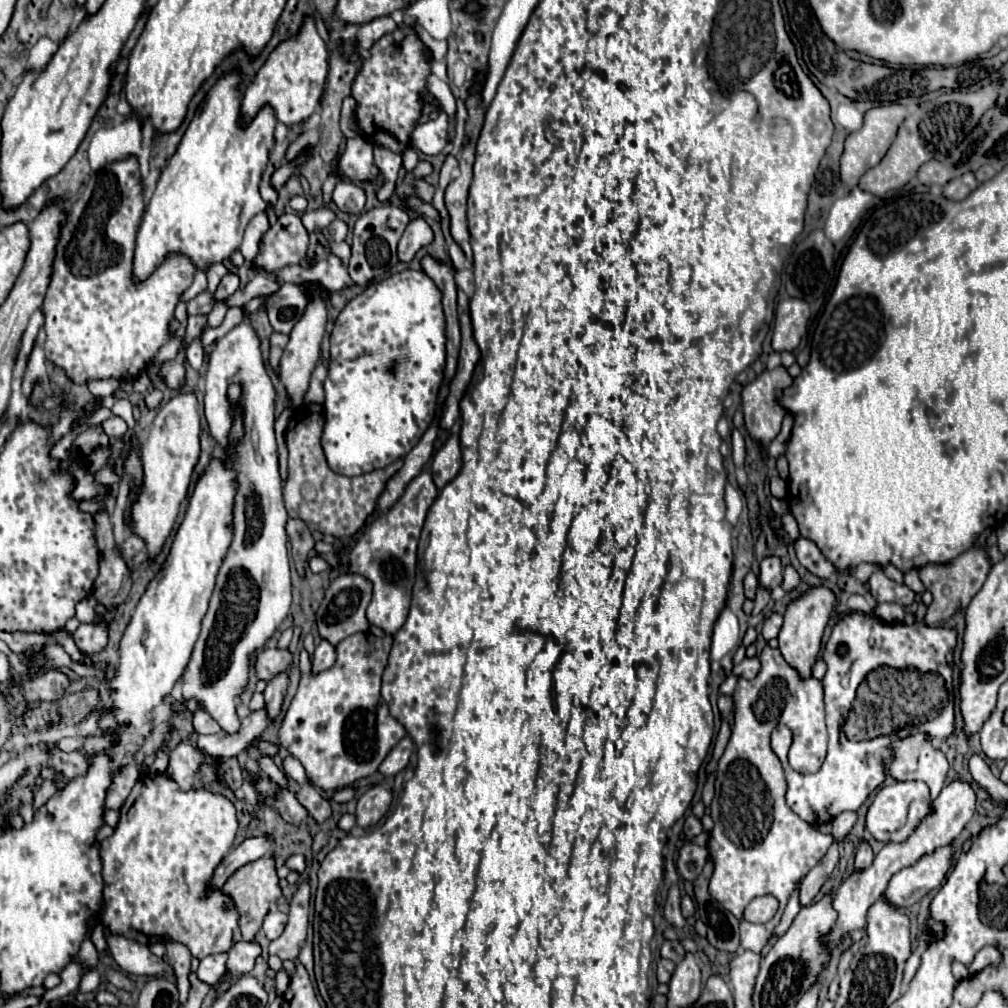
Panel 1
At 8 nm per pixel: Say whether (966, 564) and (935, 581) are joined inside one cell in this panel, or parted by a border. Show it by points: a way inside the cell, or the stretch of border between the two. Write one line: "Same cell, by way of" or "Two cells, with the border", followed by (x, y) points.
Same cell, by way of (950, 575)

